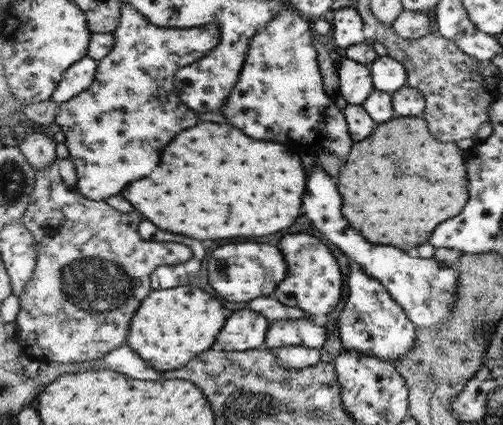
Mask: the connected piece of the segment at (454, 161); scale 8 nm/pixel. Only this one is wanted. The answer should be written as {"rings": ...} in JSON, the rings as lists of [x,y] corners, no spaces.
{"rings":[[[394,118],[378,126],[366,140],[356,142],[352,156],[344,164],[338,184],[344,192],[344,216],[374,244],[392,244],[400,250],[428,242],[432,230],[462,212],[470,198],[464,152],[456,144],[444,144],[430,136],[422,118]]]}

